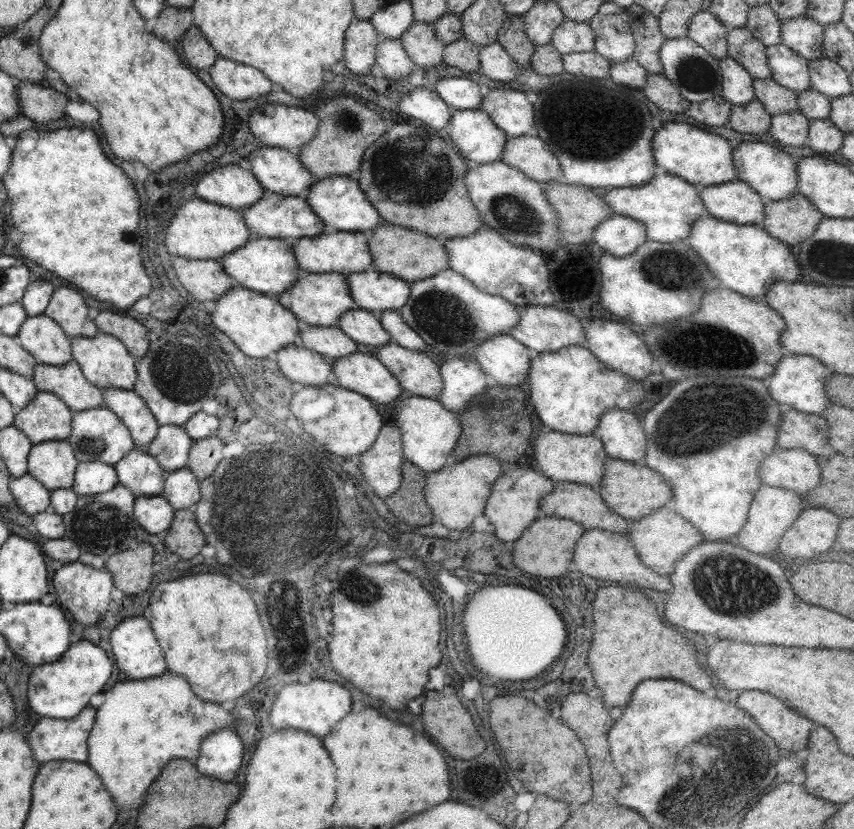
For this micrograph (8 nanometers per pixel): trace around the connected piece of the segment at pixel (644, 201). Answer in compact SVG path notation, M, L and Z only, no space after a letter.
M667 173L653 175L653 179L644 185L607 189L602 199L614 214L624 215L643 224L646 240L659 243L683 242L689 235L693 222L708 215L699 198L699 187Z

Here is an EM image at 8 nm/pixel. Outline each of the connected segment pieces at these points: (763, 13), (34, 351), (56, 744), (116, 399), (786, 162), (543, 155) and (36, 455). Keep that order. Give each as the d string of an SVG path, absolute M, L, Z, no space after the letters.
M767 4L751 7L748 10L744 28L766 47L776 45L780 40L780 25L782 21Z
M43 314L27 317L15 339L38 363L59 367L72 360L70 339Z
M87 706L70 719L41 720L29 732L31 748L35 748L35 760L69 760L85 763L87 760L87 737L93 728L95 708Z
M101 389L101 406L110 410L127 427L135 448L145 448L156 435L158 424L147 405L132 390Z
M753 138L751 142L745 140L739 143L733 151L733 165L735 166L735 180L743 181L753 192L757 192L765 201L778 201L791 197L797 192L797 169L796 160L789 154L767 143Z
M533 133L506 139L500 161L507 166L519 169L527 178L538 183L560 180L562 176L559 160L551 153L547 144Z
M49 440L33 444L29 452L29 470L27 474L38 480L48 491L59 488L70 488L74 478L74 470L78 460L66 440Z

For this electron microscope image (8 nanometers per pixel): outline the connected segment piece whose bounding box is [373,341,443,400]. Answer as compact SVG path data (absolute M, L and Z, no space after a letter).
M389 341L373 355L397 380L403 391L433 400L439 398L443 380L439 377L438 366L421 351L407 350Z

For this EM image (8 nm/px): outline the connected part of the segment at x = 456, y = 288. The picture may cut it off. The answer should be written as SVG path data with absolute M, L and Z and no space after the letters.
M449 268L425 280L411 282L409 298L398 314L425 344L449 356L471 352L493 334L507 335L519 319L517 308L509 302L480 291L467 278Z

